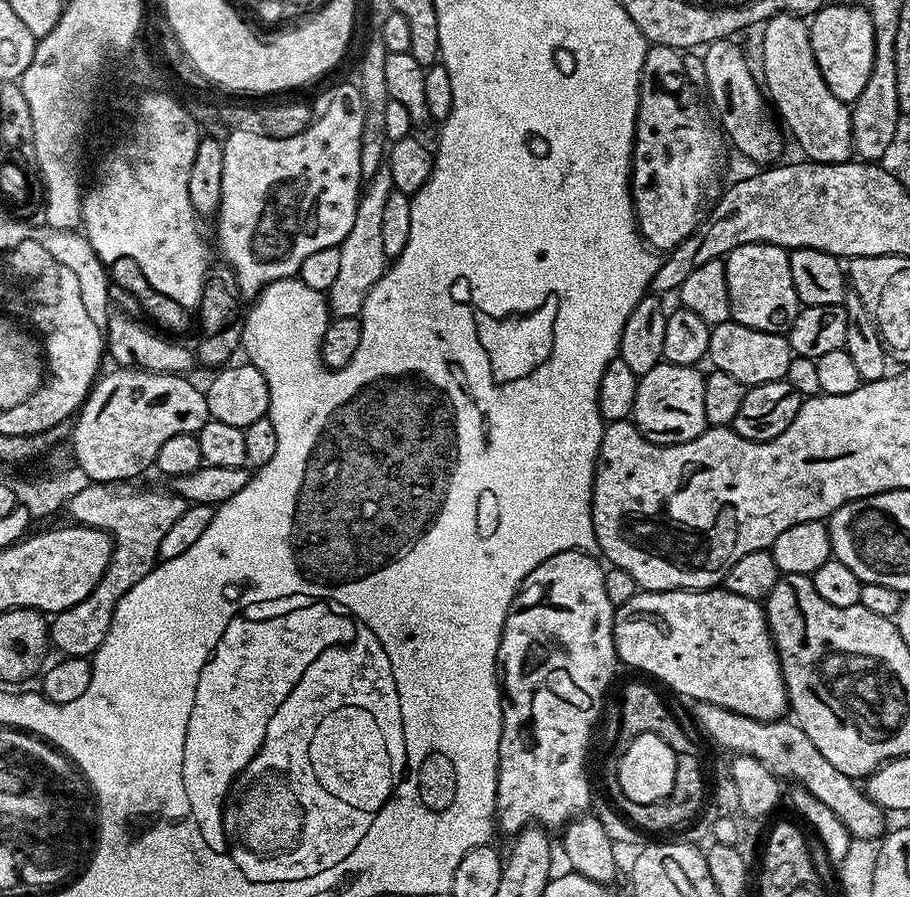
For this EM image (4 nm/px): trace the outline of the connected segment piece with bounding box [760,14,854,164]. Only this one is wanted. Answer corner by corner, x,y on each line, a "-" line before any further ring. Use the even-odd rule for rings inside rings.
795,14
772,17
763,25
764,41
760,44
760,56
764,59
762,84
771,107
784,119
783,127
792,131
796,144
805,152
809,161
818,164
845,164
853,159
852,113
845,101
834,98
818,62
814,58
812,43
808,37
809,25

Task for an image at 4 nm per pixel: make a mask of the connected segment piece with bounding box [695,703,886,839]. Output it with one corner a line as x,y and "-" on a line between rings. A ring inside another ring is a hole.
697,703
696,720
700,728
716,744
721,744
728,754
739,754
741,756
753,756
774,773
777,778
785,781
796,780
799,787
805,788
818,802
830,806
834,814
838,814
838,822
846,826
846,830
852,837
858,839
874,839
885,835
884,816
885,809
879,808
872,799
868,797
867,791
860,788
853,777
842,774
838,766
826,762
822,758
822,750
810,742
807,734
801,730
800,725
788,718
779,720
755,720
746,718
742,714
734,714
722,706
713,704

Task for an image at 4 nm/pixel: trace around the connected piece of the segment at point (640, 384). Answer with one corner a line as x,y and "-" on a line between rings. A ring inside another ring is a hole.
661,362
637,379
631,421
651,444
681,444
698,438
709,427
706,418
705,373
696,366

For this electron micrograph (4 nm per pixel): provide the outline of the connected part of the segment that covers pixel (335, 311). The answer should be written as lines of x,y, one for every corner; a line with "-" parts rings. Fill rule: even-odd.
384,163
365,185
359,205
356,208
354,223
346,238
338,246
341,255
341,268
338,279
328,288
326,302
333,317
357,316
367,303
369,290
383,279
388,266
388,257
383,249
382,221
386,199
394,191
390,168

